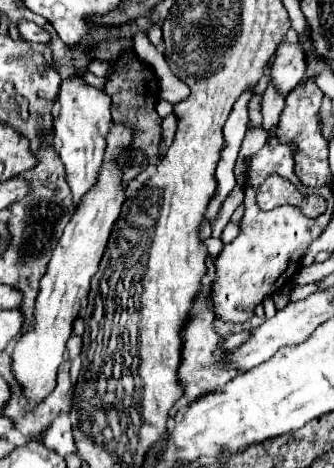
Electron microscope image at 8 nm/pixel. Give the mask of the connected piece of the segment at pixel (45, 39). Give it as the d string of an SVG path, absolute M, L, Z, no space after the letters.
M21 19L17 23L17 29L19 29L19 35L25 37L25 41L35 41L35 43L49 43L49 33L41 27L37 27L33 21L27 21L27 19Z

